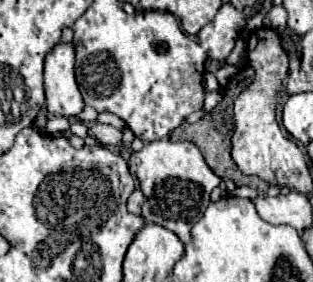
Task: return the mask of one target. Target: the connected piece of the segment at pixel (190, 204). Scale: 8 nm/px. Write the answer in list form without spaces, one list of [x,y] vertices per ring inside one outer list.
[[[152,141],[144,145],[142,151],[132,153],[128,165],[138,177],[140,191],[146,197],[142,217],[174,231],[182,243],[188,243],[192,239],[190,227],[194,227],[194,223],[198,223],[198,219],[204,215],[206,207],[210,205],[212,189],[220,185],[220,177],[214,175],[214,171],[206,165],[200,149],[190,141]]]

